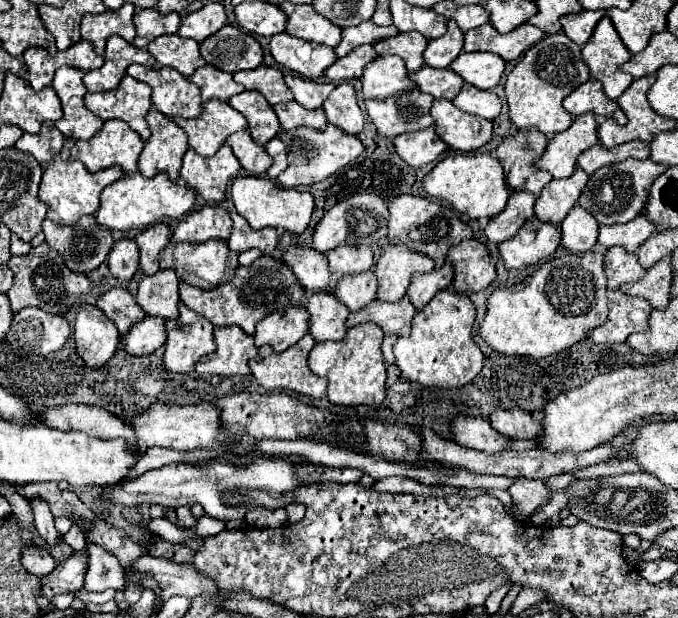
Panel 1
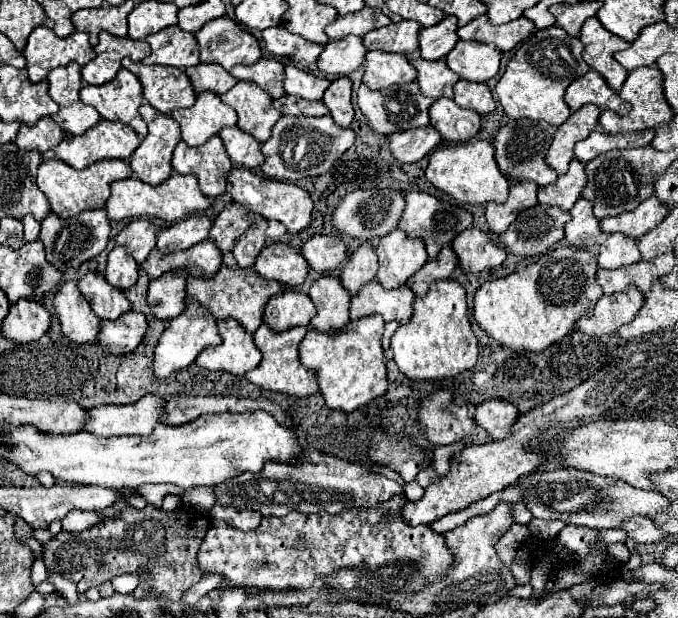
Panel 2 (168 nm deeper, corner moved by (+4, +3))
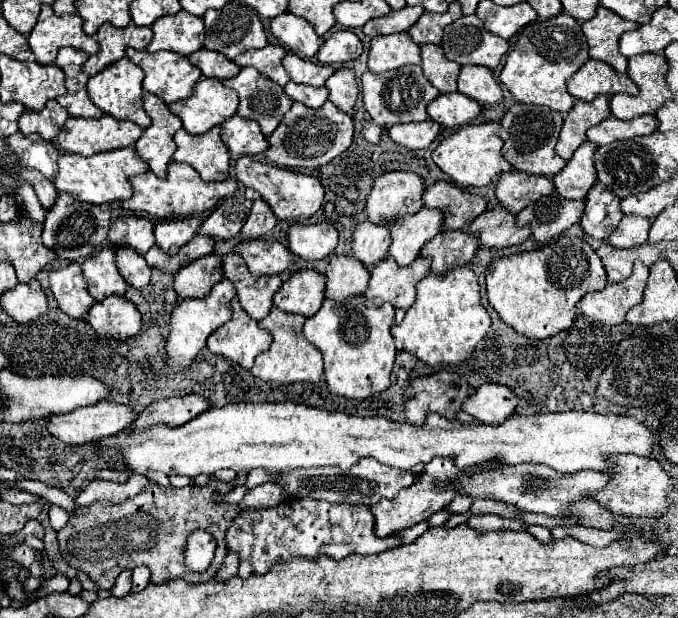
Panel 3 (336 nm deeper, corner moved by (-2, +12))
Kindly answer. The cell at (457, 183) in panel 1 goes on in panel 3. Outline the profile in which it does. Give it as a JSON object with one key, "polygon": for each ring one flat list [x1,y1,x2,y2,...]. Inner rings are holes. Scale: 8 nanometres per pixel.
{"polygon":[[497,122,467,124,461,130,457,130,455,134,451,134,449,138,445,138,443,142,439,142,439,146,433,150,431,158,447,176,451,176,463,188,487,186,497,176,511,172,511,164,507,164,507,160,501,154,503,142,501,142,499,130,501,130,501,126]]}

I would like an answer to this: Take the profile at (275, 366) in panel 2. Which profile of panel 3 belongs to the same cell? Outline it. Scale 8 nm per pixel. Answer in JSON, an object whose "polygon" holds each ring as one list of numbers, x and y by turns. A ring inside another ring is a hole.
{"polygon":[[271,308,269,316,259,320,259,326,273,336,271,348,255,358,251,372,267,382,279,384,295,384,295,382,319,382,323,376,323,358,321,352,303,338,303,324,305,318,299,314,289,314,279,308]]}

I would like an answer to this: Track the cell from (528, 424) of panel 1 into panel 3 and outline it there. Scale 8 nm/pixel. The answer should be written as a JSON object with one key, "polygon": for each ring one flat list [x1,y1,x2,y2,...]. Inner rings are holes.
{"polygon":[[483,384,465,400,463,410,483,424,501,424,515,412,517,404,517,396,507,386]]}

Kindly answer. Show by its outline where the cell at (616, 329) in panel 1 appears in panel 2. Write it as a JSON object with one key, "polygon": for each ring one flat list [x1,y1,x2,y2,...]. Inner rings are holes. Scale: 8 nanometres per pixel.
{"polygon":[[629,285,629,289,621,293,603,295,597,301,591,317,581,317,577,321,577,329,591,337,611,335,621,325,631,323,633,317,639,313,641,305,643,305,643,293,635,285]]}

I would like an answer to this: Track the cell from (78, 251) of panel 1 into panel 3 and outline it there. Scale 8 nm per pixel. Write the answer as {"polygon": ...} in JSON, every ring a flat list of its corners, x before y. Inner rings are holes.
{"polygon":[[59,194,53,208,47,210,47,220,43,224,43,244,55,250,59,258,75,262,79,258,91,256,93,250,107,240,109,224,111,224,109,204,87,204,75,200,71,194]]}

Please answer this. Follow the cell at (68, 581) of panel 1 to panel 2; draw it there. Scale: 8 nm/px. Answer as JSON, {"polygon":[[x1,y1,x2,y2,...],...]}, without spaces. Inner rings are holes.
{"polygon":[[145,505,145,509,125,507,117,517,105,519,101,525,93,525,83,533,61,531,55,539,43,543,41,553,47,569,71,579,79,593,121,573,149,573,151,593,179,601,181,595,203,577,197,567,197,551,209,525,209,515,189,505,181,505,173,511,163,511,153,505]]}

